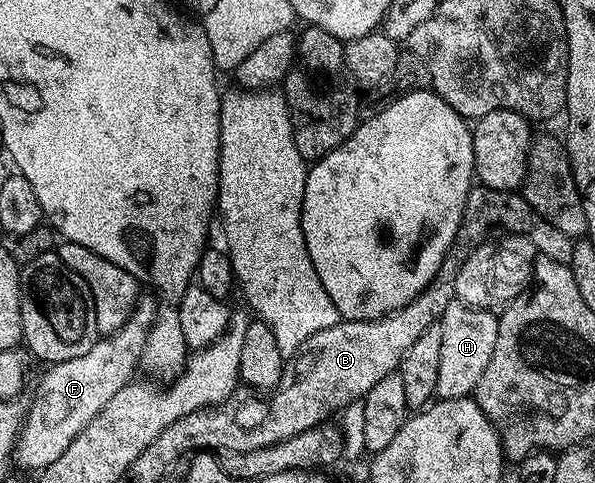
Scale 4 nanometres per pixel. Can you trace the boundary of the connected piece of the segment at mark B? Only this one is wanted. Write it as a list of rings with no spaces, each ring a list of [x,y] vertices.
[[[479,183],[473,184],[468,192],[458,235],[448,248],[448,255],[436,278],[425,287],[424,292],[419,293],[409,305],[385,317],[376,317],[372,321],[341,319],[334,327],[318,331],[318,335],[310,335],[308,342],[302,346],[303,351],[285,364],[280,384],[271,390],[269,397],[272,398],[268,405],[260,398],[263,396],[259,392],[240,387],[220,405],[198,410],[194,421],[204,432],[199,448],[204,451],[222,448],[220,450],[249,453],[270,447],[327,422],[332,409],[344,409],[351,401],[359,402],[370,387],[374,387],[374,383],[399,370],[410,347],[414,347],[423,333],[444,316],[456,292],[456,276],[462,263],[485,244],[487,237],[484,236],[495,229],[504,229],[500,231],[505,234],[526,235],[534,243],[539,256],[549,257],[563,265],[571,262],[573,238],[562,235],[558,227],[546,223],[546,219],[542,219],[542,215],[538,215],[519,192],[494,191]]]

